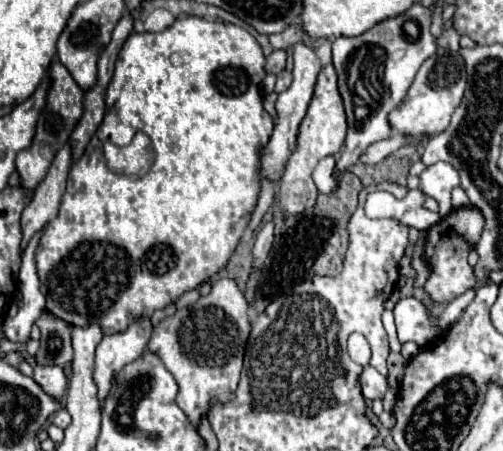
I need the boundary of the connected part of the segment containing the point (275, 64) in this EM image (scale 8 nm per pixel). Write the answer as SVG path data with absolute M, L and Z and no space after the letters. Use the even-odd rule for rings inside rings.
M274 50L268 58L266 58L266 66L264 70L268 74L278 74L286 68L286 52L284 50Z

